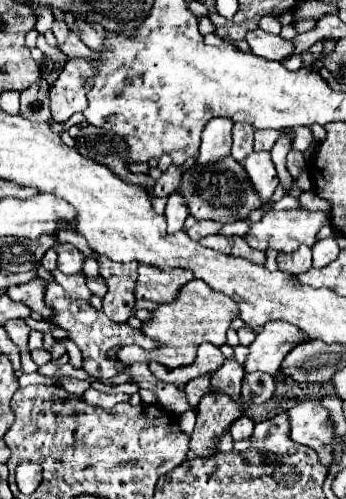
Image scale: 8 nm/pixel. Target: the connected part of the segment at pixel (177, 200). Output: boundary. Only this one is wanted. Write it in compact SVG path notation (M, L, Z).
M179 193L169 195L164 215L167 222L167 233L173 234L175 231L183 229L183 223L185 223L185 219L189 215L189 209L185 207L185 201L183 201L183 197Z

